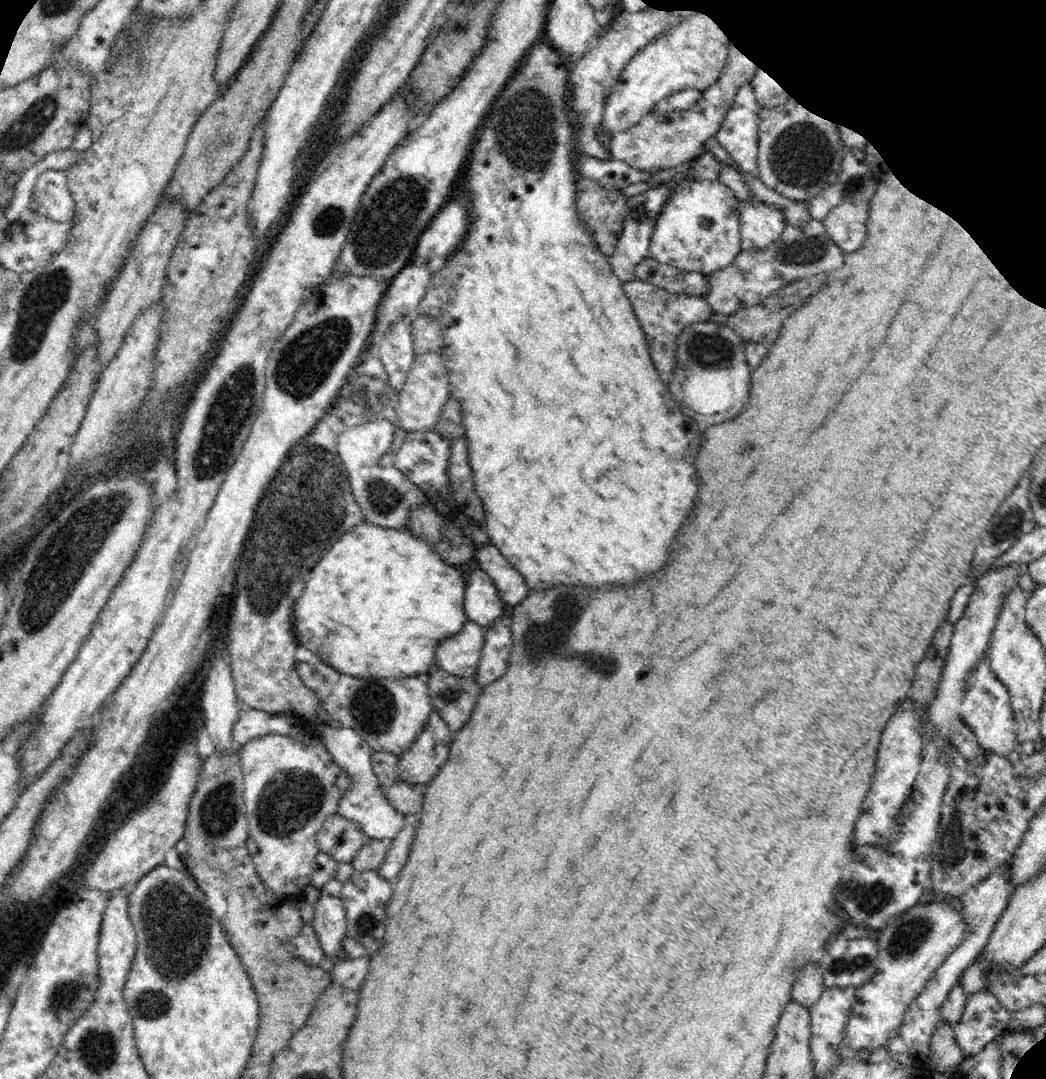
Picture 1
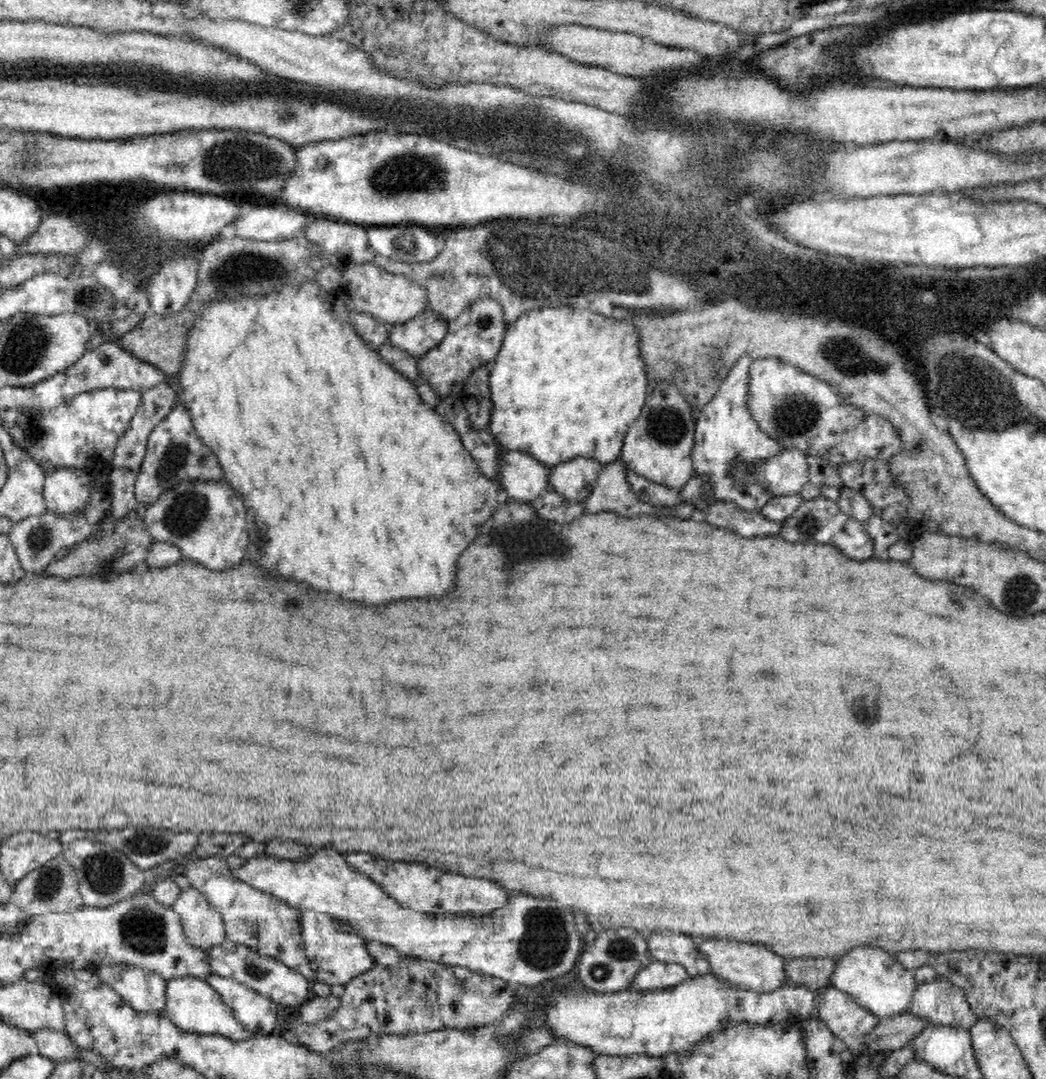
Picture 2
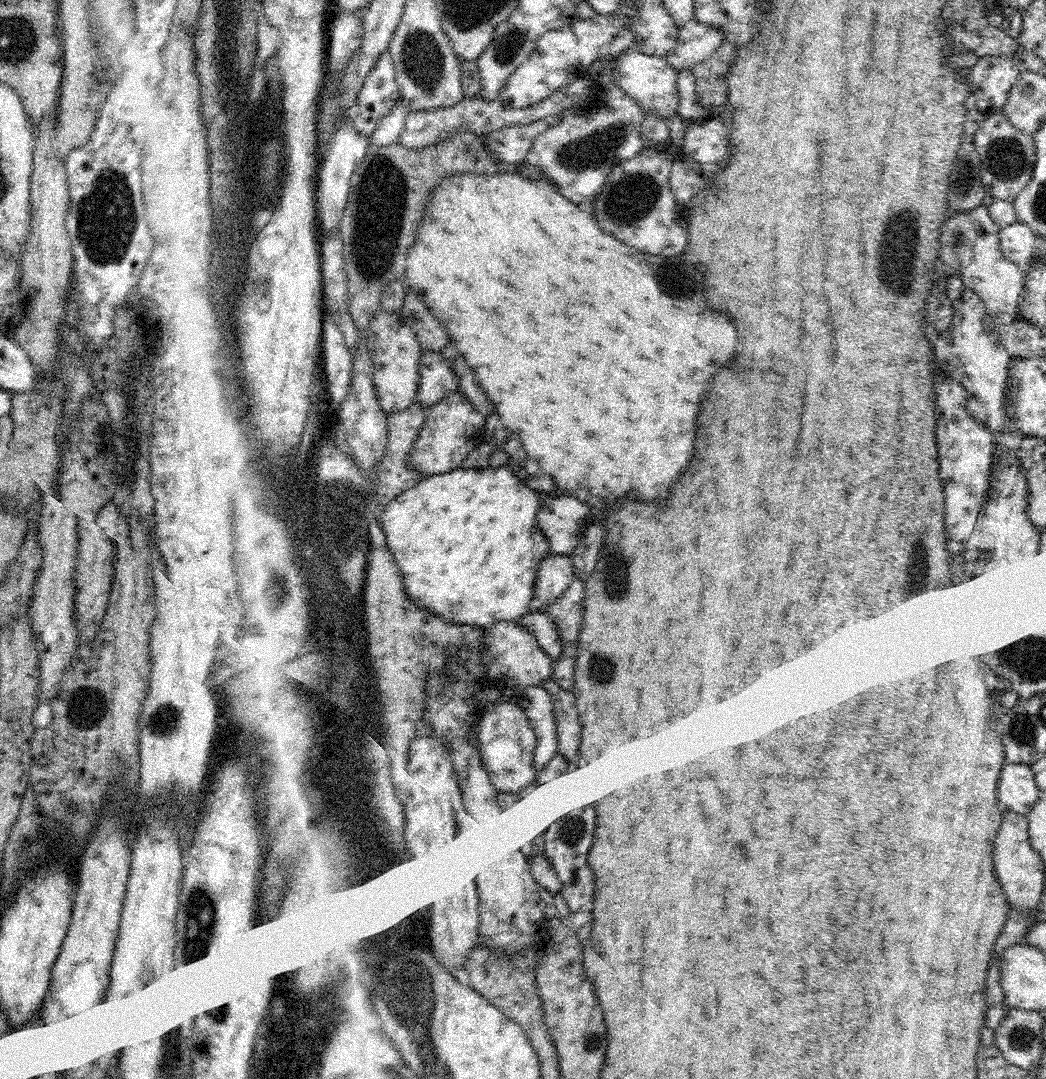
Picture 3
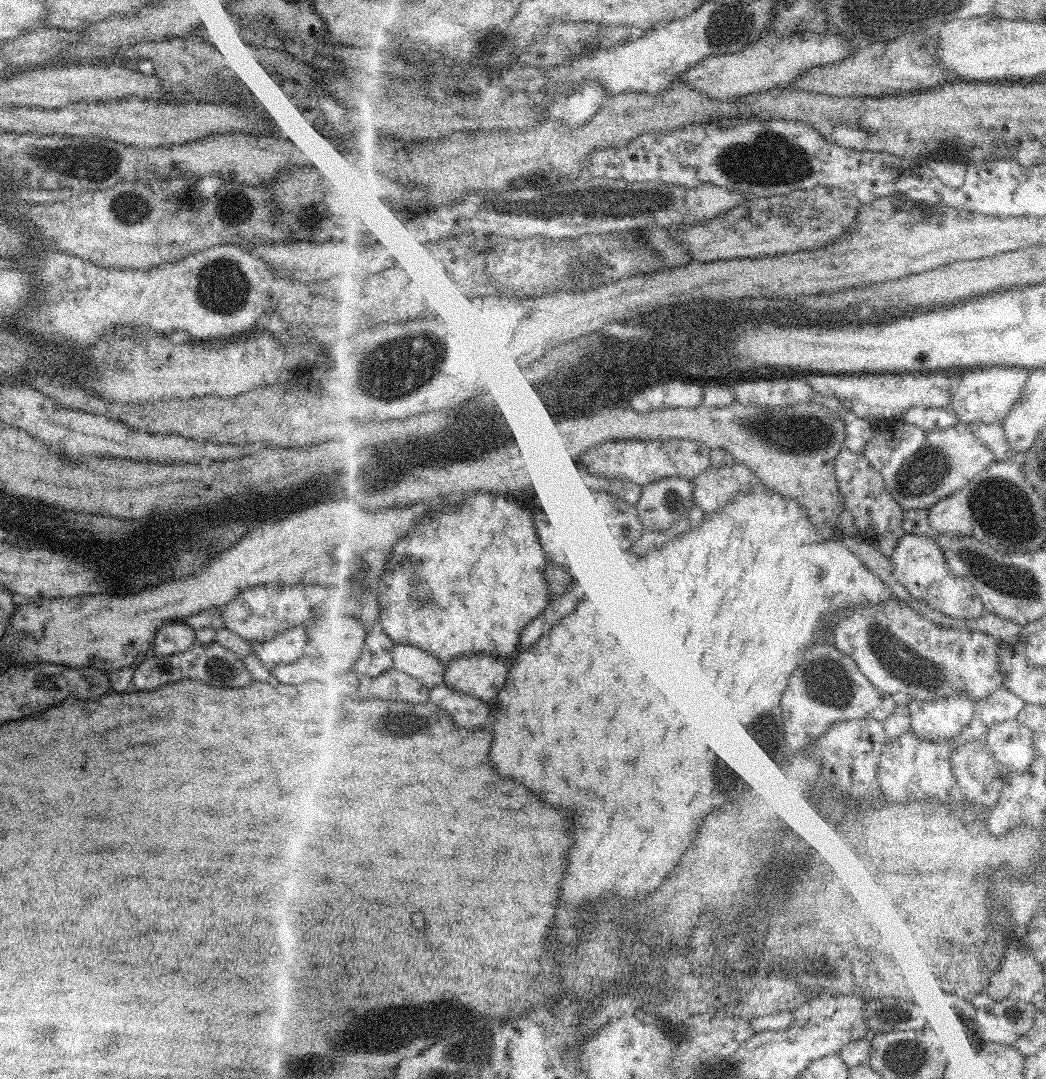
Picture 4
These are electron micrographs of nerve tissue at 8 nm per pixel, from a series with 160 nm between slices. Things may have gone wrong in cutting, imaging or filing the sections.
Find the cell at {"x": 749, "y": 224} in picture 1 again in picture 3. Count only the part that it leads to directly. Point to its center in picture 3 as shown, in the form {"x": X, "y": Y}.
{"x": 651, "y": 80}

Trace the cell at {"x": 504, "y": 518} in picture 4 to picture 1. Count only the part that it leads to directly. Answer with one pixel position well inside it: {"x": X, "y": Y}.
{"x": 380, "y": 603}

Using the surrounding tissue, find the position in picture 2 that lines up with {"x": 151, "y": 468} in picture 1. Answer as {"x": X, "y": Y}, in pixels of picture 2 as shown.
{"x": 597, "y": 106}

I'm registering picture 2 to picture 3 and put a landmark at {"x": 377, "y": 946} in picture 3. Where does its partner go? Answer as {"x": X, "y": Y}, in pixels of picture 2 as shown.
{"x": 942, "y": 363}

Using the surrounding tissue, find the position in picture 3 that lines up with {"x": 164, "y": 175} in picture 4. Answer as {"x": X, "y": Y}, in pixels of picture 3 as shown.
{"x": 49, "y": 770}

